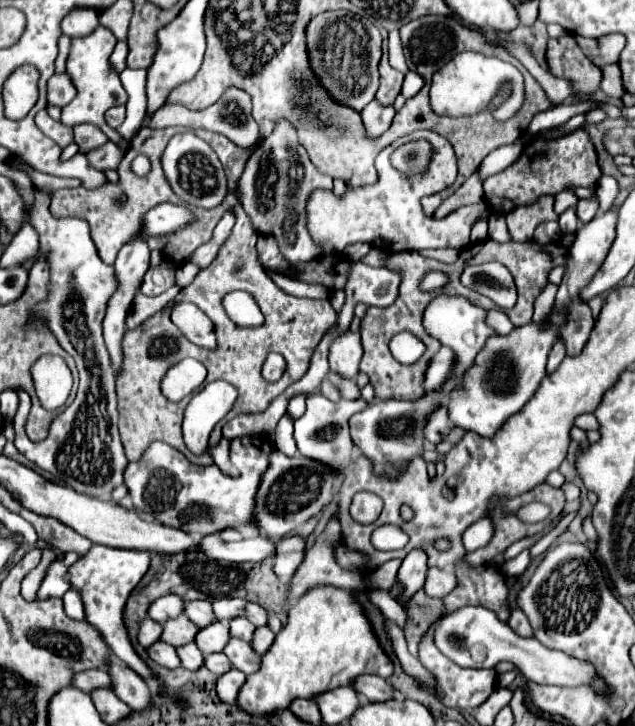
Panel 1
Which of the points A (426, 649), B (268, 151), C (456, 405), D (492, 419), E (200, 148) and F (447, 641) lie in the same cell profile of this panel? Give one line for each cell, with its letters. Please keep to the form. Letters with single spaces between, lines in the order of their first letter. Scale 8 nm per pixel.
A
B
C D
E
F

